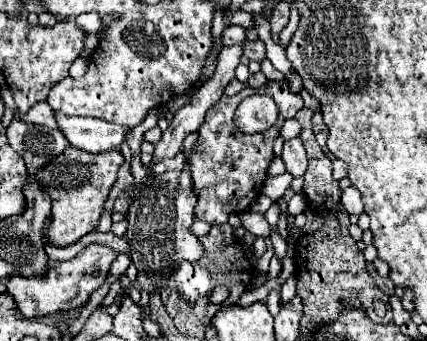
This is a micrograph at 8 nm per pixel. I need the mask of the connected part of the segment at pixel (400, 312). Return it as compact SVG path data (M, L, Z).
M393 295L389 301L391 301L391 307L393 307L393 321L395 321L397 325L403 325L405 321L411 319L411 313L407 313L407 311L403 309L401 301L399 301L395 295Z

